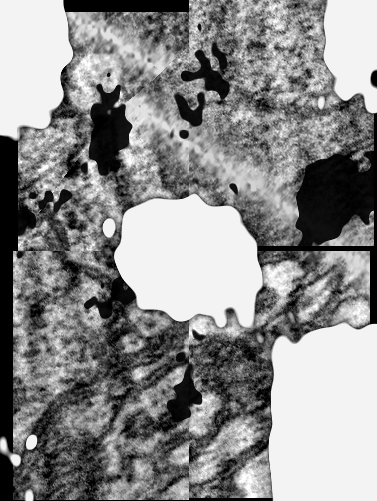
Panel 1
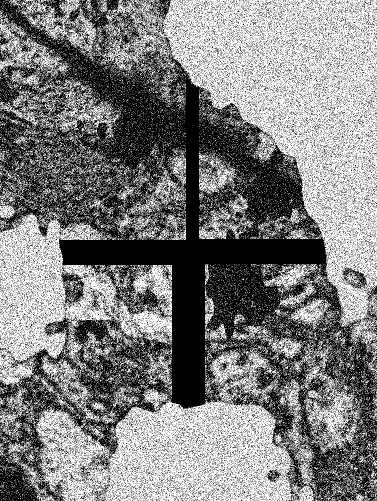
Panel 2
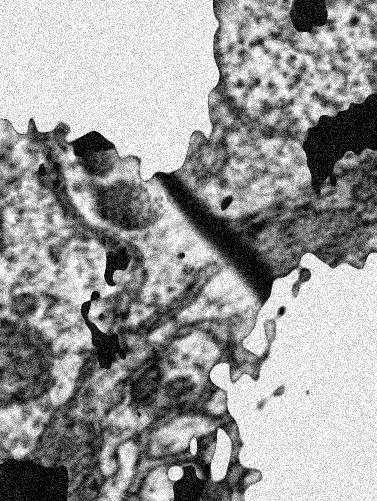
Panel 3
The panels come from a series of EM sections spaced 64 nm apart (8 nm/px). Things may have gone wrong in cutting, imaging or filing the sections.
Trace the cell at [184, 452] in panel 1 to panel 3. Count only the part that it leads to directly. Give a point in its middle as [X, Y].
[172, 439]

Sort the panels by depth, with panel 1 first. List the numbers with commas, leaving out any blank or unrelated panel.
1, 2, 3

